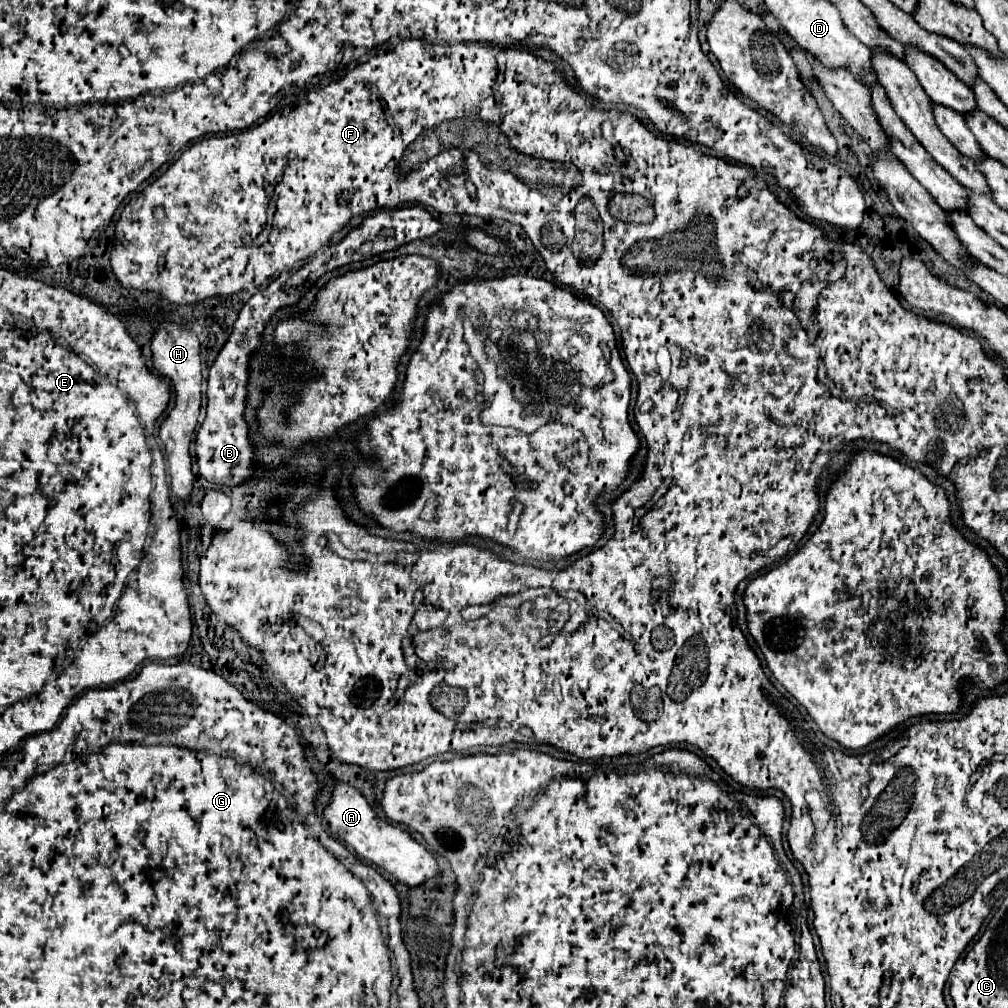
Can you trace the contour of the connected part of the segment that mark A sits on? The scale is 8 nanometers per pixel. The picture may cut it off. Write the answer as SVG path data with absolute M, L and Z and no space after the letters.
M342 782L336 784L332 792L332 800L324 810L324 818L328 820L332 836L336 836L340 842L352 848L362 860L384 868L388 874L396 876L400 882L408 886L424 884L426 880L434 878L440 872L436 858L398 824L390 824L390 822L386 824L384 820L380 820L374 814L372 806L366 802L366 798L354 786Z

